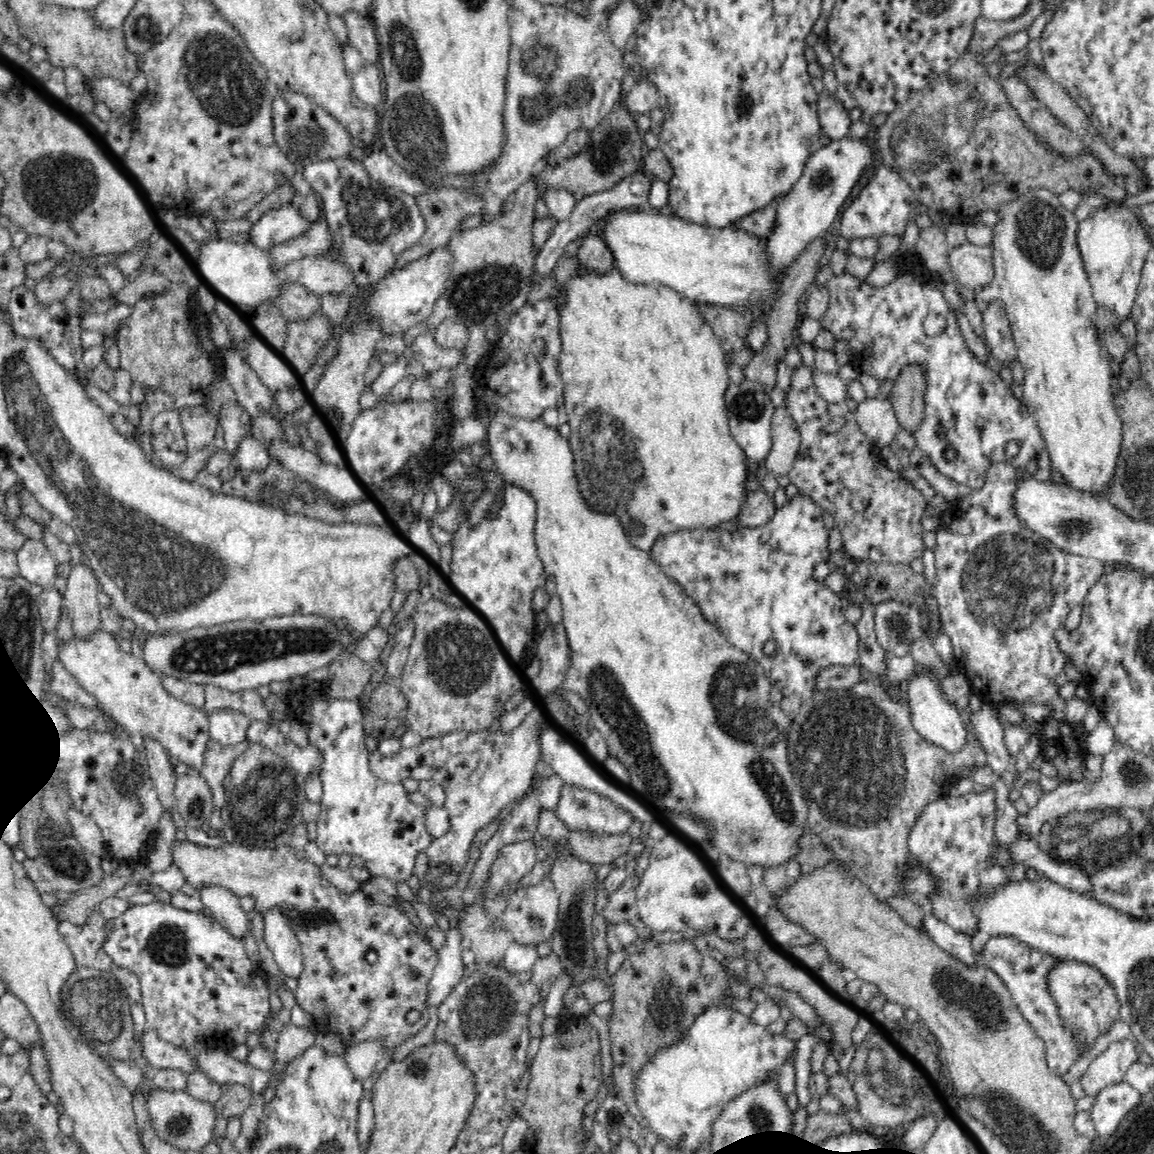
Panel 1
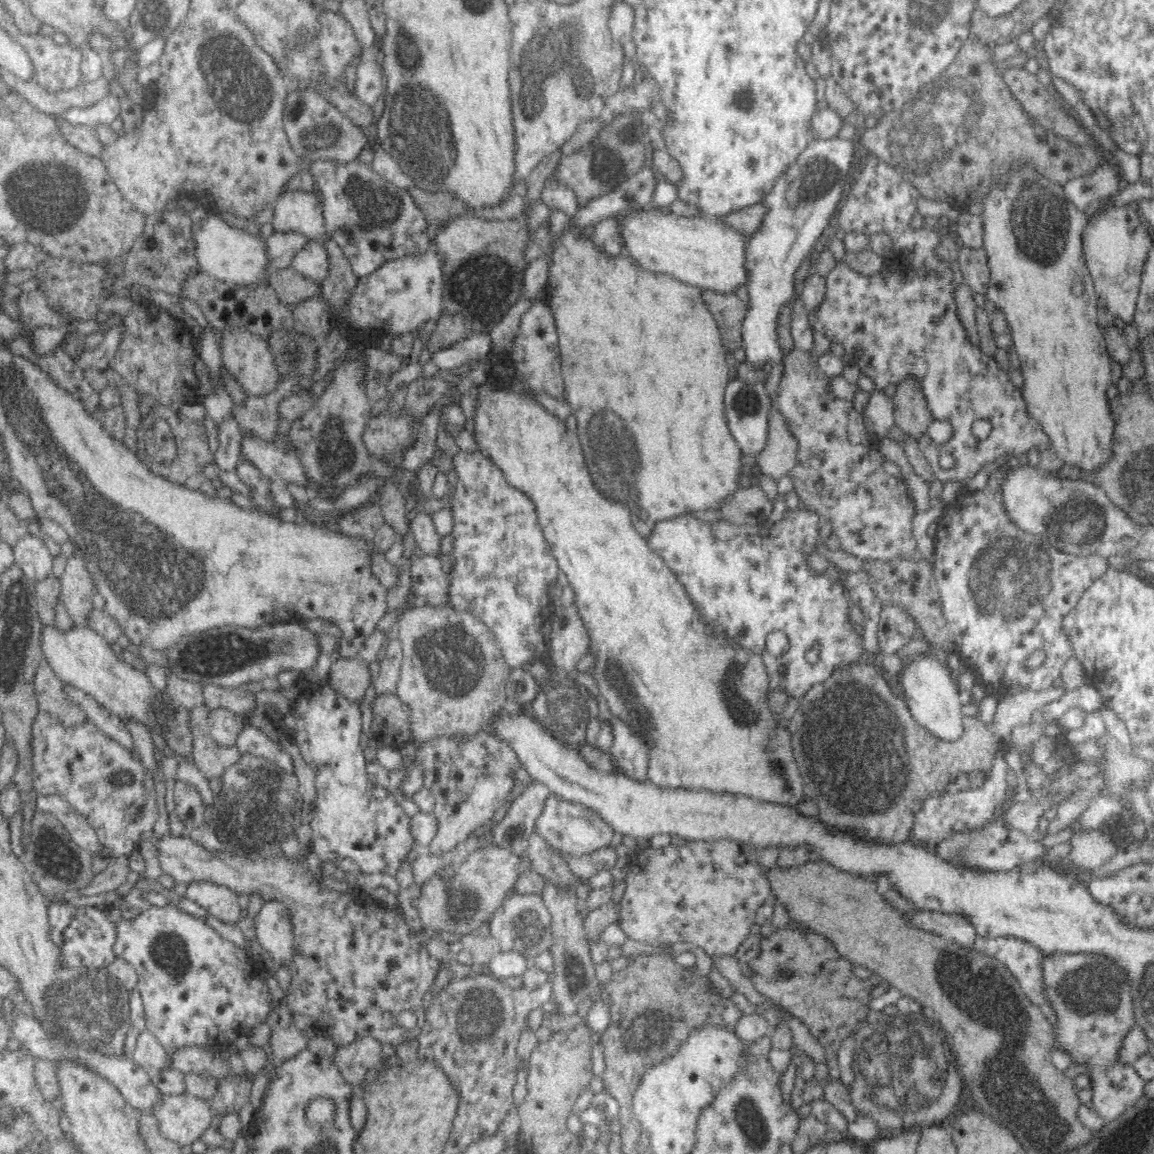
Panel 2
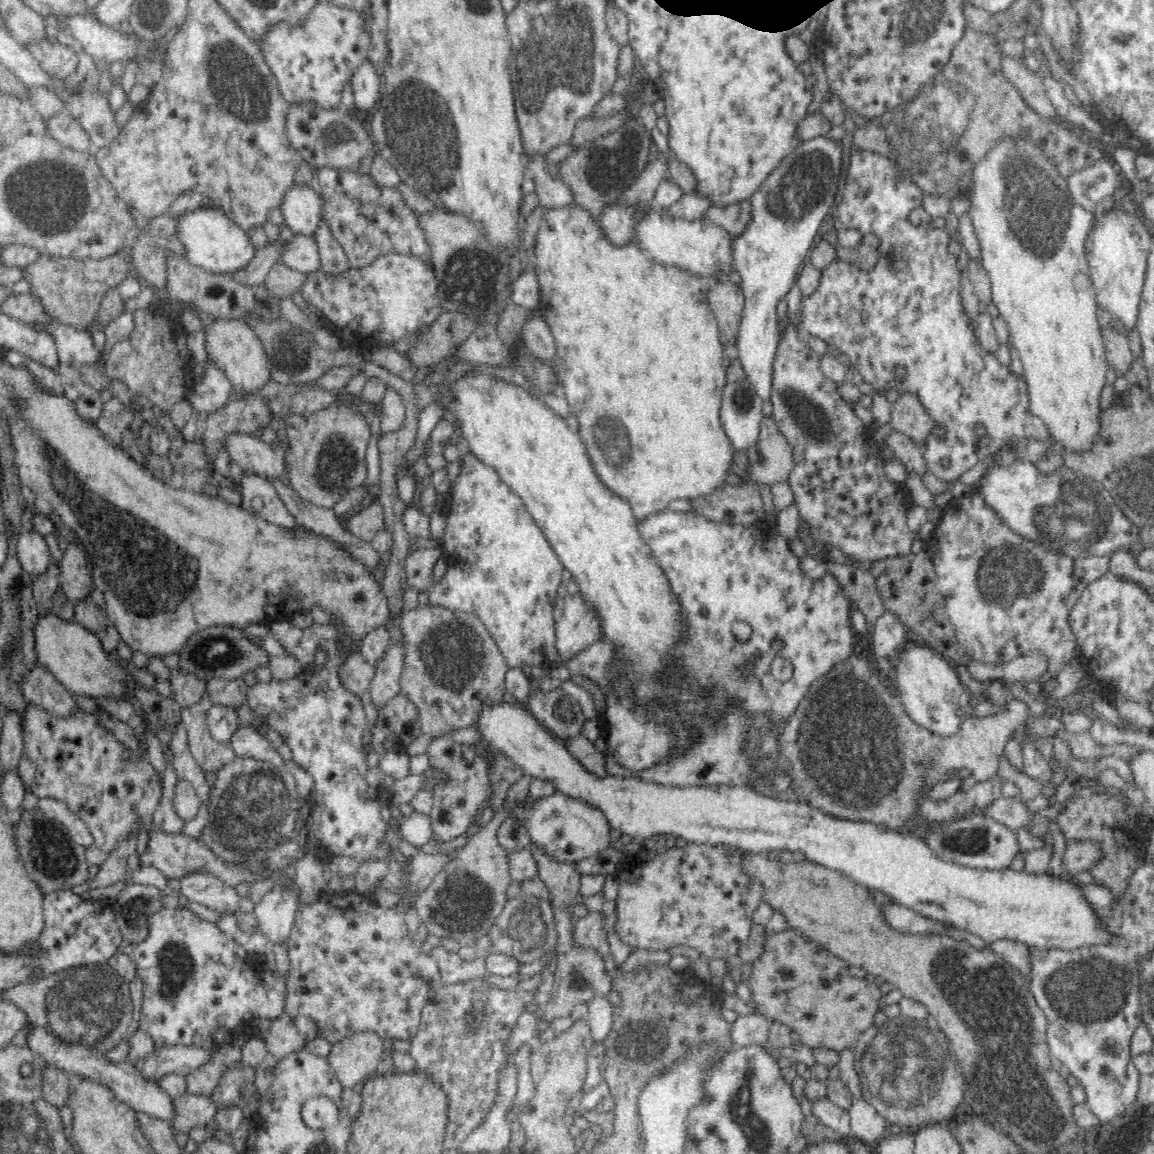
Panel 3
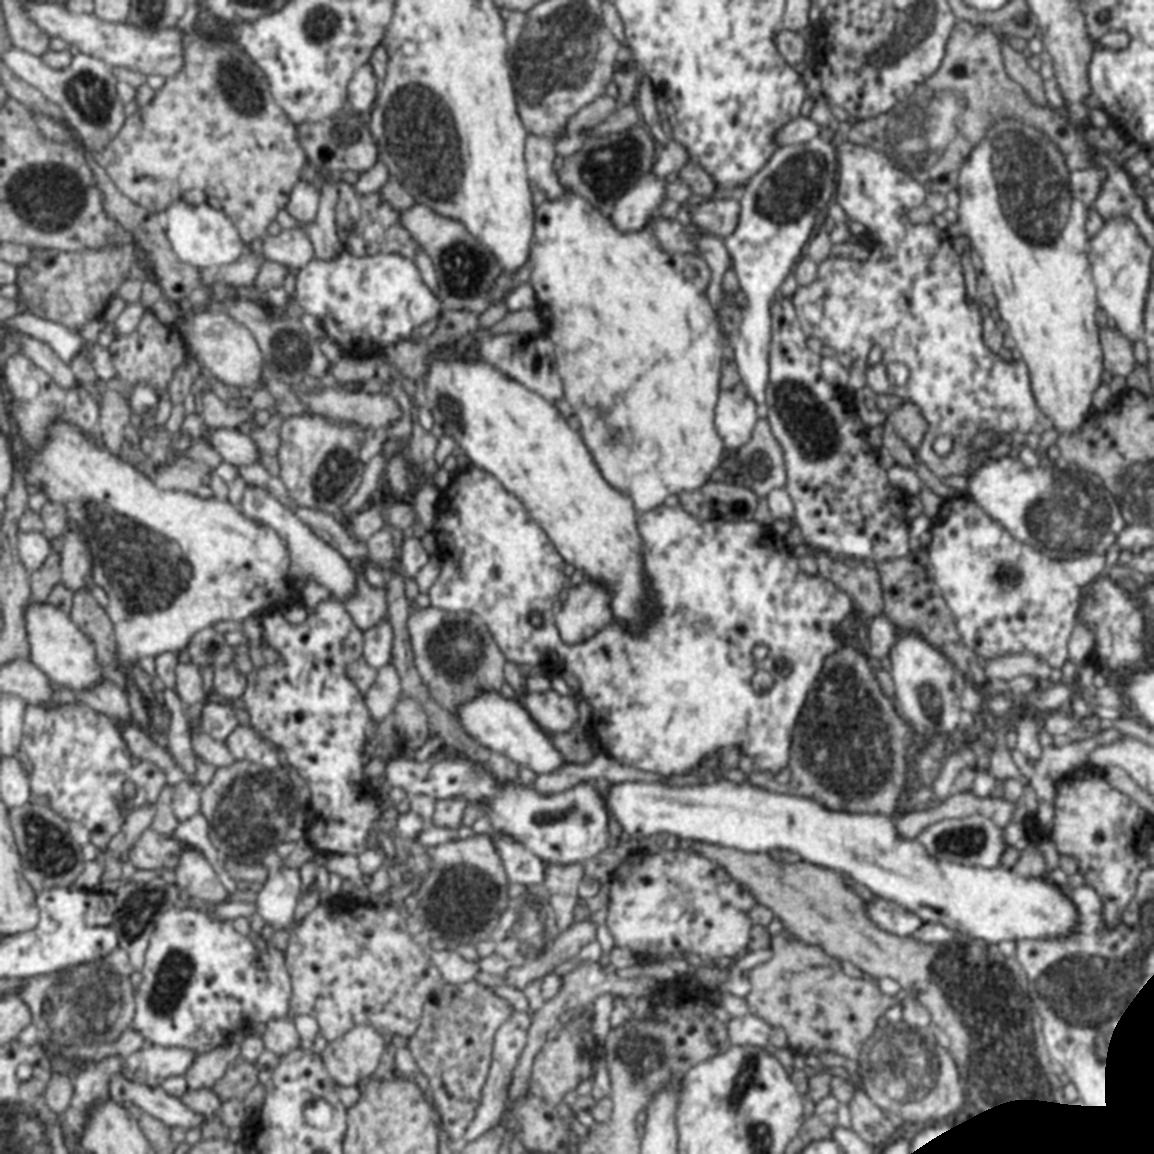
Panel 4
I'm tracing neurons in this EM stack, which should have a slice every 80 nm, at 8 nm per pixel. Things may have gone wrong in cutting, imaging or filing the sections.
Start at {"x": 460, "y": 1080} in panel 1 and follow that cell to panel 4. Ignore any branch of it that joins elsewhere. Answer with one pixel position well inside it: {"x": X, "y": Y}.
{"x": 392, "y": 1139}

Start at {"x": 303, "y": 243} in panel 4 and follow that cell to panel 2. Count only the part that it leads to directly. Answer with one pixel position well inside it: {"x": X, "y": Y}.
{"x": 313, "y": 262}

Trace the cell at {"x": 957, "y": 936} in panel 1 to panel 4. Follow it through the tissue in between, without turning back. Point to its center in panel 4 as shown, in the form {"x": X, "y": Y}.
{"x": 890, "y": 916}

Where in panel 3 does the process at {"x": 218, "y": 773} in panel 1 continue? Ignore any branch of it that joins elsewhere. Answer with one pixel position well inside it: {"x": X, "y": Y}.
{"x": 212, "y": 757}

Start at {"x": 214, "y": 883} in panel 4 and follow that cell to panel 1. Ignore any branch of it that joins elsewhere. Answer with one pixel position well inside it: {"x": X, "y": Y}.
{"x": 224, "y": 904}

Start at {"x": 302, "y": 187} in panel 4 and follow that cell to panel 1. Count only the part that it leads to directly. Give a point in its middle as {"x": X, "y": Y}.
{"x": 281, "y": 223}

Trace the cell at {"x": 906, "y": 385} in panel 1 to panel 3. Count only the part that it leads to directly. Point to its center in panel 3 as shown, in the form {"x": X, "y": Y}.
{"x": 908, "y": 417}

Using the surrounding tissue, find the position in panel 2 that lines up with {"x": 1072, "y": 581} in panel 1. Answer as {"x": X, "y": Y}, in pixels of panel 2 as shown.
{"x": 1073, "y": 580}

